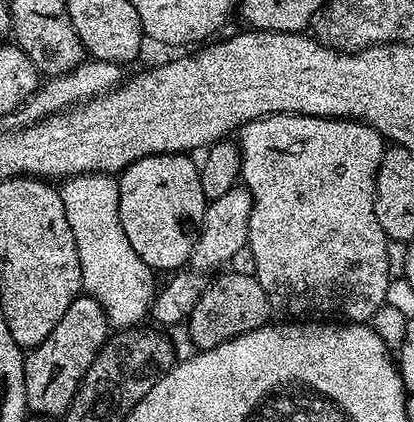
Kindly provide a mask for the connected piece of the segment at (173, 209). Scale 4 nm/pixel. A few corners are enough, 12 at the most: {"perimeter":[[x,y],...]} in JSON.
{"perimeter":[[160,153],[120,174],[123,231],[154,271],[180,270],[207,204],[199,165]]}

